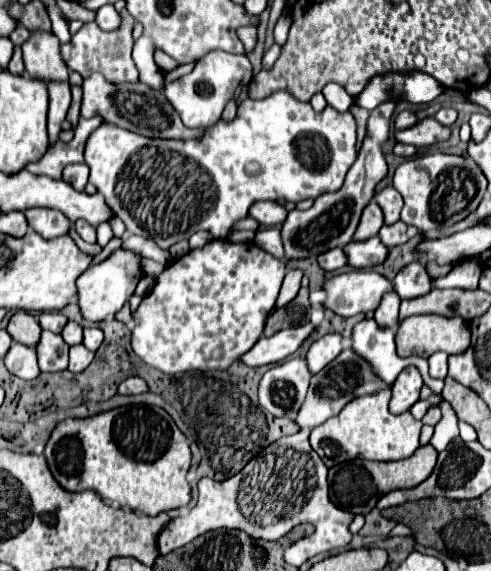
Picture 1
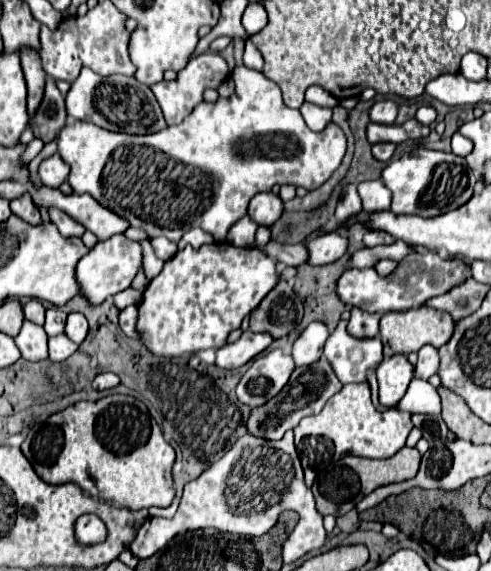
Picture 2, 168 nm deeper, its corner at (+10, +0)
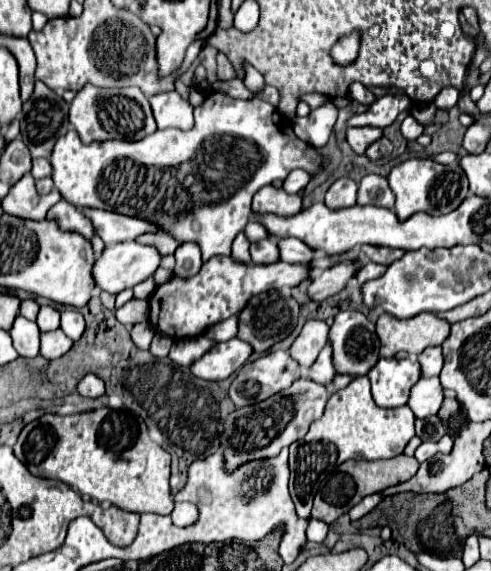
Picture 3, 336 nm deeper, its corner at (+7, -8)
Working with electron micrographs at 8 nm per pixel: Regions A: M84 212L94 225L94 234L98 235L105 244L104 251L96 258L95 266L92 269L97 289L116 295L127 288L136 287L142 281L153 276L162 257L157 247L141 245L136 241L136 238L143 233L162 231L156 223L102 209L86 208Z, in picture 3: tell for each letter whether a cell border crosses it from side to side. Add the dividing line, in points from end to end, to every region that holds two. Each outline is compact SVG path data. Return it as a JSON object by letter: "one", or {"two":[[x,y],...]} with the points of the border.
{"A":{"two":[[135,240],[123,240],[105,246]]}}

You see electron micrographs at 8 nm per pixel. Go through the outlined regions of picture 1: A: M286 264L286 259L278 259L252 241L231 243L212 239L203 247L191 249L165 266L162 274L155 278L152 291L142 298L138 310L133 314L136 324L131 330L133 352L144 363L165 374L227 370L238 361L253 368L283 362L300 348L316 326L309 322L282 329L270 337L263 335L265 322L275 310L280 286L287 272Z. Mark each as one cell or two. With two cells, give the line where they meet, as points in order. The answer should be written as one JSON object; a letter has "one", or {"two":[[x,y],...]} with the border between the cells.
{"A":{"two":[[262,334],[239,357],[239,360]]}}

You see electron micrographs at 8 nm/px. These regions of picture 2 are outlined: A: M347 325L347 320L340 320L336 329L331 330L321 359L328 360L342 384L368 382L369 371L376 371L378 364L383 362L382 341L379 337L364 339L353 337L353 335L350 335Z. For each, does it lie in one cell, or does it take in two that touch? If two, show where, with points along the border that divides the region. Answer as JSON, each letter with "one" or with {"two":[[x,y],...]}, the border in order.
{"A":"one"}

